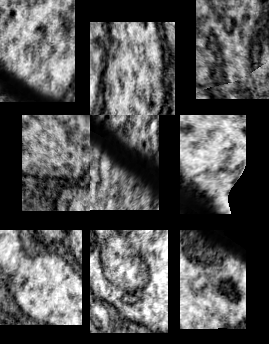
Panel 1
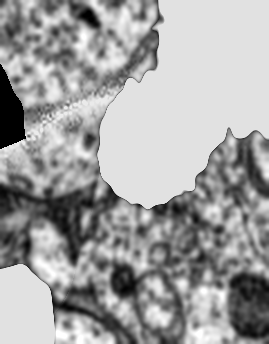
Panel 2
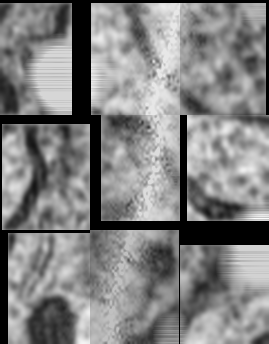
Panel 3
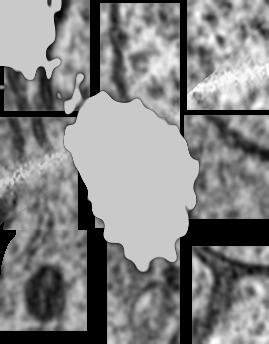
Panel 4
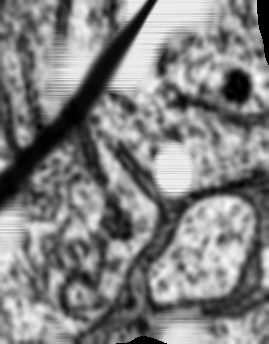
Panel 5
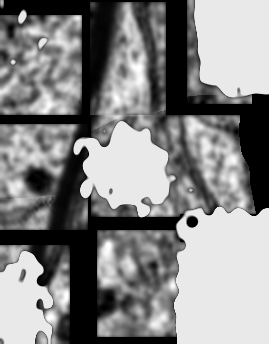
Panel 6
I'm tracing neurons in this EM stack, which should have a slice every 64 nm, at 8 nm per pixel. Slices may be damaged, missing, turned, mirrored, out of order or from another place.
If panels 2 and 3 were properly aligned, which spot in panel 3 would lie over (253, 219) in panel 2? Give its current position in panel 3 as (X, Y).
(41, 242)

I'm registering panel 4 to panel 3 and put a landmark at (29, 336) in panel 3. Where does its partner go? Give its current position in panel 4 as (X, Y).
(23, 298)

